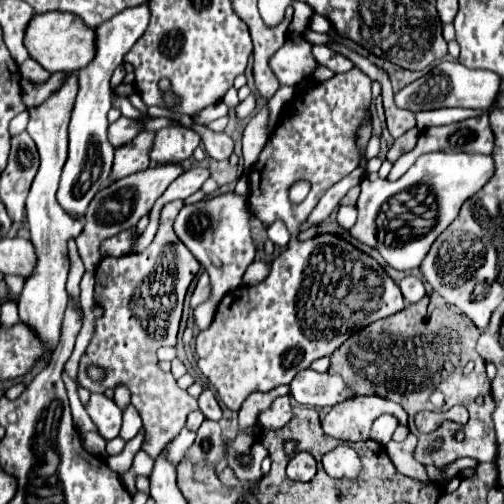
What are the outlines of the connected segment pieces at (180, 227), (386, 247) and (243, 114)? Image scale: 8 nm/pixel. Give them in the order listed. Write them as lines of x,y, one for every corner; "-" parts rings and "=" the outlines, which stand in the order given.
224,192
218,196
206,196
196,204
186,204
174,222
176,236
184,242
184,246
194,254
194,258
202,264
202,268
210,276
210,298
194,308
194,326
204,330
210,326
216,314
216,306
224,294
238,288
242,284
242,276
246,268
254,262
254,242
250,238
250,210
248,200
236,192
=
368,110
368,124
362,124
356,132
356,143
361,148
360,167
366,172
364,180
360,182
360,196
358,196
358,220
352,226
352,236
368,246
374,246
380,250
380,254
384,256
384,260
396,268
396,270
410,270
410,268
418,268
422,264
422,260
426,258
430,244
434,244
434,240
454,222
454,218
458,216
462,204
474,196
482,184
486,184
492,174
494,174
494,160
486,154
448,154
448,152
430,152
430,154
422,154
414,166
404,174
404,178
396,180
396,182
388,182
382,180
378,174
367,172
367,161
364,157
366,146
372,136
372,112
=
250,94
246,100
242,100
242,102
236,106
236,110
234,110
236,118
238,118
238,120
244,120
244,118
248,118
248,116
252,114
254,106
256,106
256,96
254,96
254,94

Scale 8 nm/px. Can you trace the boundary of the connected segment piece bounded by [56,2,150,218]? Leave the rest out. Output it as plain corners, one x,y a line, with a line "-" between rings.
148,2
126,8
124,12
116,14
114,18
106,20
102,26
96,28
96,56
94,60
78,72
80,88
74,102
72,118
70,118
70,146
68,146
68,160
62,170
60,186
56,192
56,200
64,212
76,214
78,218
84,216
90,200
108,182
108,174
112,168
114,148
110,148
106,130
108,120
106,114
110,110
112,92
110,92
110,76
122,64
126,52
134,46
134,42
146,32
150,22
150,8

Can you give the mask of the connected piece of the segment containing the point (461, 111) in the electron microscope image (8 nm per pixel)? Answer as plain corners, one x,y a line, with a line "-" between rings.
446,108
446,110
426,110
426,112
418,112
415,114
416,126
420,130
430,128
430,126
442,126
452,124
452,122
460,122
472,116
478,116
482,112
478,110
466,108

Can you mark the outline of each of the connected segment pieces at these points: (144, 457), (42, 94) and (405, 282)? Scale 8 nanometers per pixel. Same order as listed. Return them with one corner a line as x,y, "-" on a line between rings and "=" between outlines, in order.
140,450
140,452
134,456
134,462
132,462
128,474
136,474
136,476
146,476
146,478
150,478
152,470
154,470
154,458
150,458
144,450
=
58,72
58,74
50,74
50,78
46,82
30,82
22,78
22,102
26,104
26,108
36,108
40,106
44,100
48,100
66,80
66,74
=
404,276
398,286
400,286
406,302
410,302
410,304
418,302
418,300
426,294
424,280
422,280
422,278
416,278
416,276

